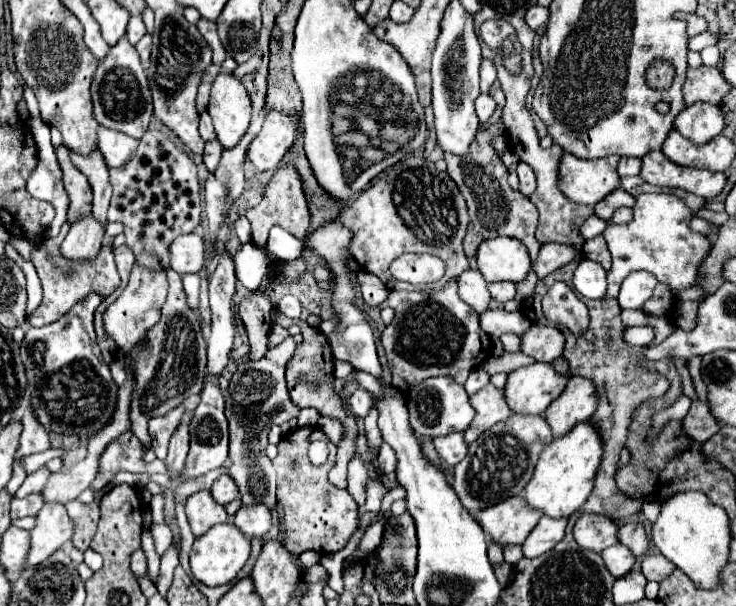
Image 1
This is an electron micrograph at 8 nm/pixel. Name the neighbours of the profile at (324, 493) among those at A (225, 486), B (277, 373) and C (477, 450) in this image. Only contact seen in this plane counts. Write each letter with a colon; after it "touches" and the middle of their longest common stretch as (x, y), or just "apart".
A: apart
B: touches (275, 479)
C: apart

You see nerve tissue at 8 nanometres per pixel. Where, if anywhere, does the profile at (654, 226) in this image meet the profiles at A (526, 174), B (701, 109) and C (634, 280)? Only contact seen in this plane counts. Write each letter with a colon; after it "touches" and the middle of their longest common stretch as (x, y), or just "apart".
A: apart
B: apart
C: touches (632, 272)

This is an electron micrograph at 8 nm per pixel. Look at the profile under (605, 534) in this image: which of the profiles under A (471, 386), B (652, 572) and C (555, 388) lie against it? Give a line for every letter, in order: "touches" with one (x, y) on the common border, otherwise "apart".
A: apart
B: apart
C: apart

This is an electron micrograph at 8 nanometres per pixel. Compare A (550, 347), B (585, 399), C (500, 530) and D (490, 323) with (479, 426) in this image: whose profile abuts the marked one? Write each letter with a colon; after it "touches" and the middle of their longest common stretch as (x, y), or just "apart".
A: apart
B: apart
C: apart
D: apart

